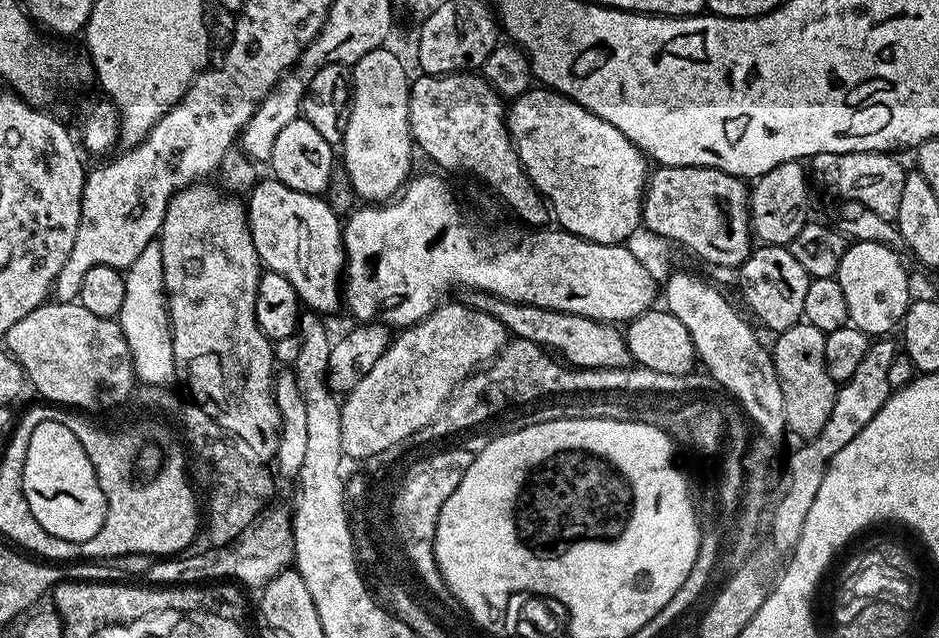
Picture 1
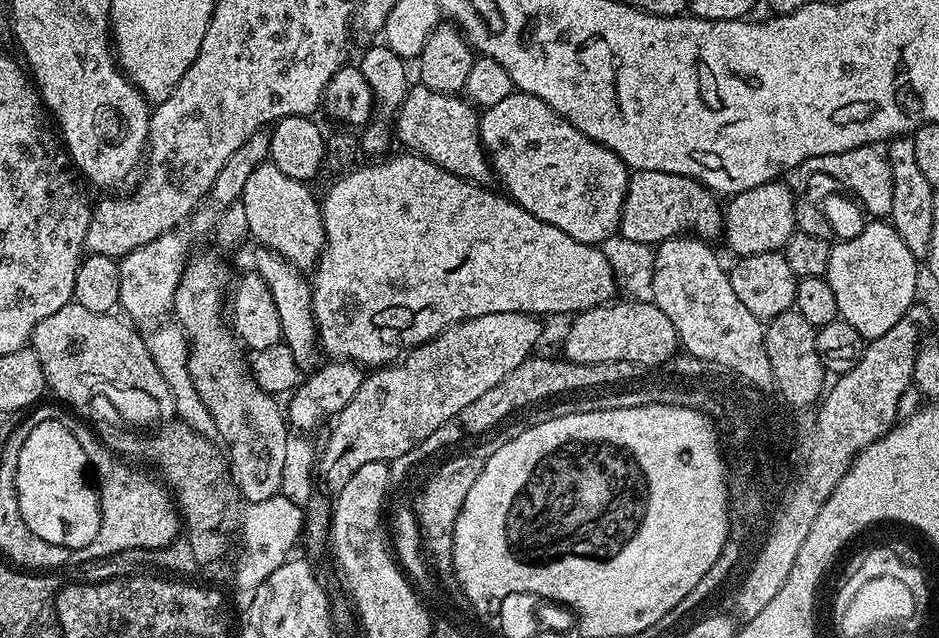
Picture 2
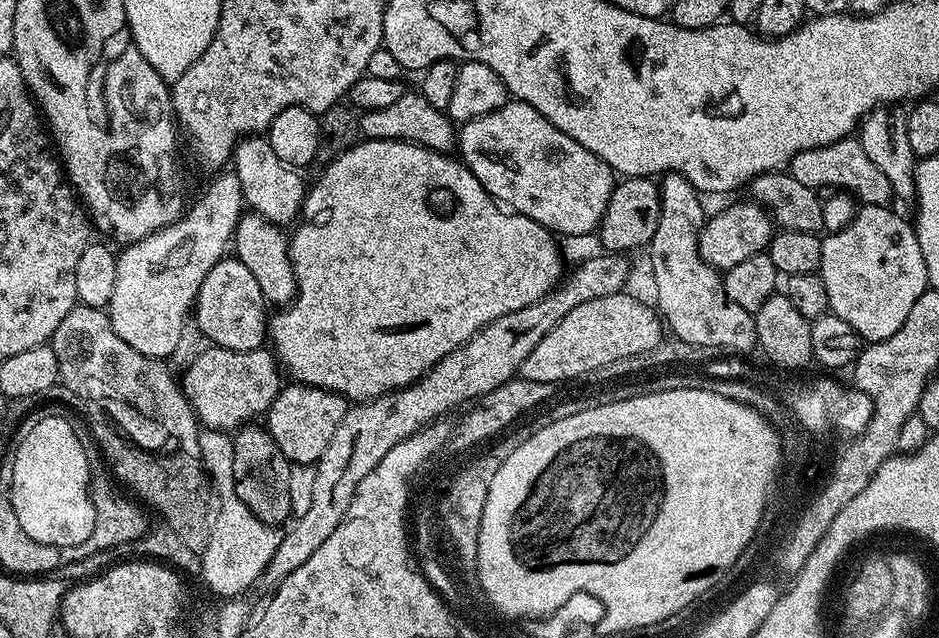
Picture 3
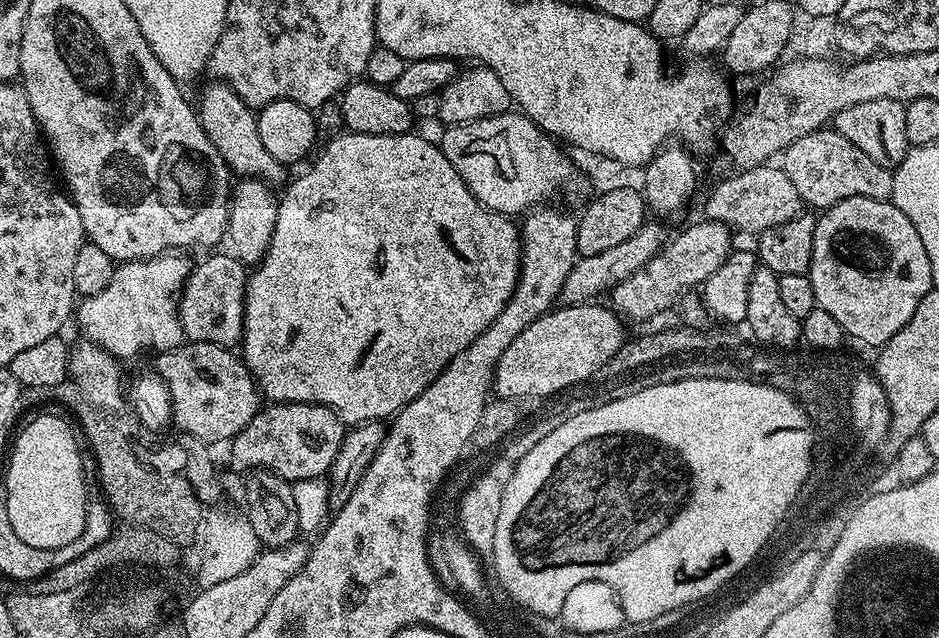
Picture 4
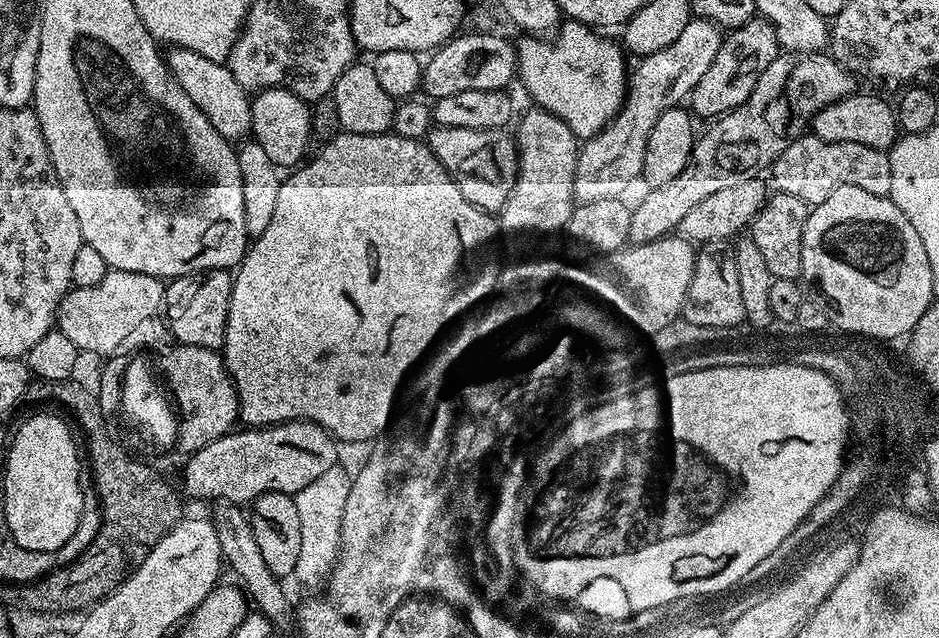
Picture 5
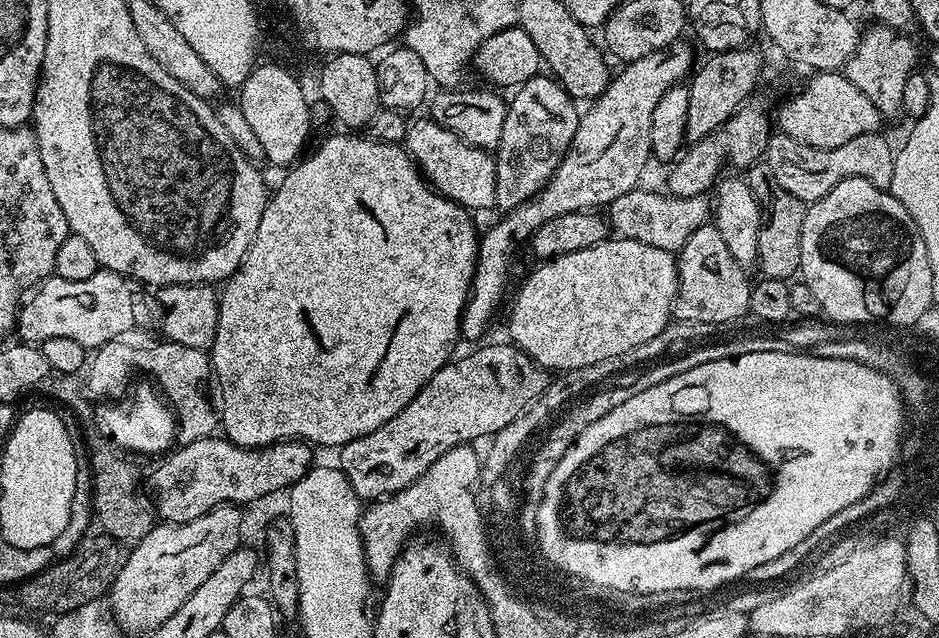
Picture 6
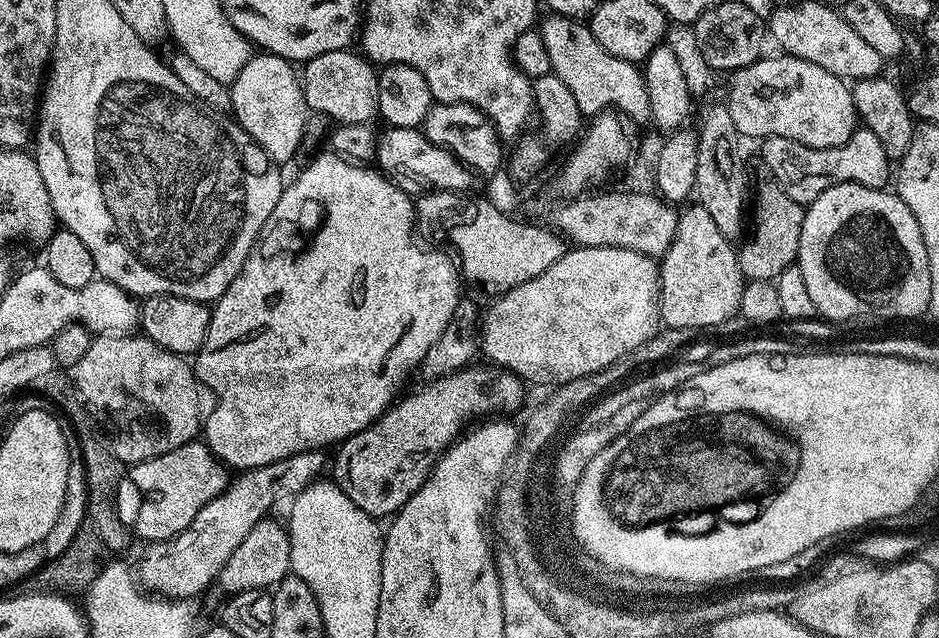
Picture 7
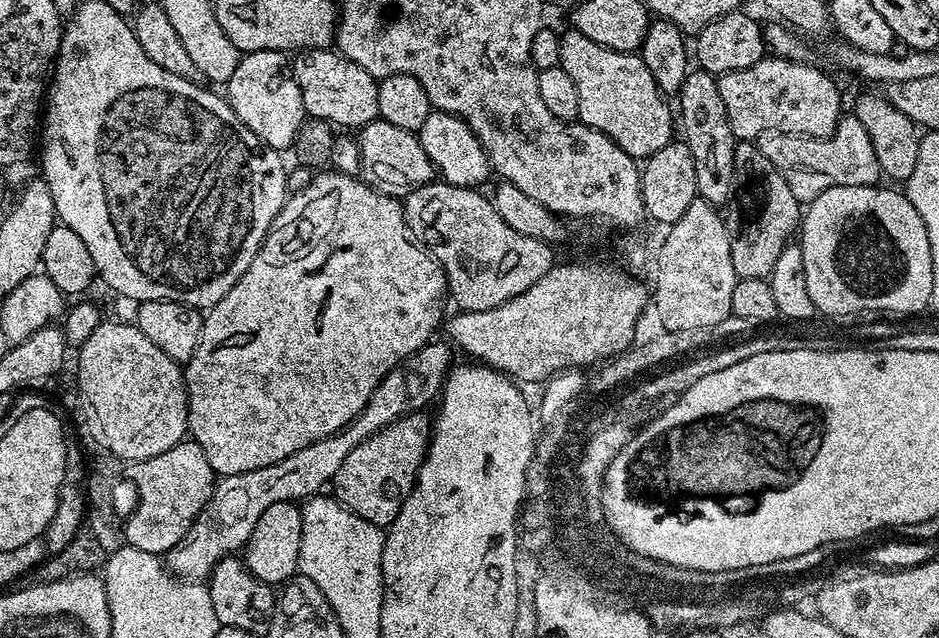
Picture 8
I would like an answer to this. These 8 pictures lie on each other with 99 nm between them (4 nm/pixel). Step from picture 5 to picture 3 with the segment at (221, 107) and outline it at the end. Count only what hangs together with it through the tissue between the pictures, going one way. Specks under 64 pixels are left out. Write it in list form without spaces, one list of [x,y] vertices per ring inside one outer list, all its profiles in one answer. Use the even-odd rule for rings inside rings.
[[[253,134],[237,139],[234,171],[242,186],[245,205],[251,211],[281,226],[291,225],[299,217],[306,195],[306,183],[300,177],[303,175],[280,161],[278,154],[274,154],[274,146],[270,146],[267,135]]]

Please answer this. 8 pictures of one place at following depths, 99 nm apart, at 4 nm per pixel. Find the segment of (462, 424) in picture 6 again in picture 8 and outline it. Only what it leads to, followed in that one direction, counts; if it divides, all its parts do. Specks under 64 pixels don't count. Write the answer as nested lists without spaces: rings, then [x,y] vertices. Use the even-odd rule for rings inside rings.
[[[420,410],[409,412],[390,422],[390,426],[378,430],[370,438],[358,442],[358,446],[354,446],[350,454],[346,454],[346,462],[338,466],[338,474],[334,474],[330,488],[335,499],[345,504],[354,514],[366,518],[366,522],[391,525],[398,510],[402,510],[406,498],[412,494],[416,475],[428,455],[432,424],[424,414]]]

